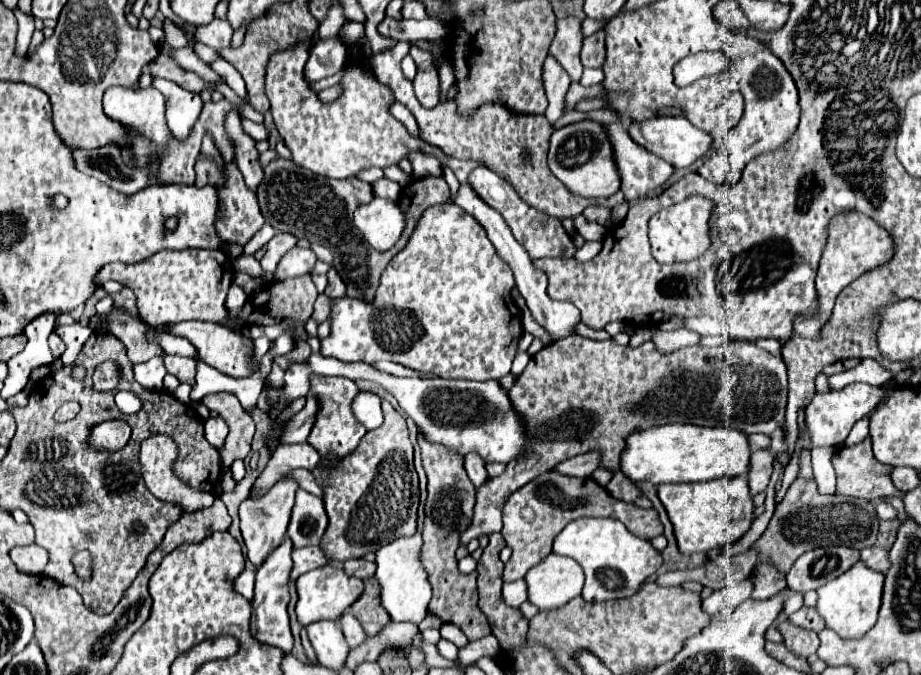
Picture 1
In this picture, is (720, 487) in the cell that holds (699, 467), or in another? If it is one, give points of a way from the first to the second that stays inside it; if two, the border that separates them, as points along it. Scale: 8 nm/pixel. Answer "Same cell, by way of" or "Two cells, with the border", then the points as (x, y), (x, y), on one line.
Two cells, with the border (657, 487), (661, 484), (668, 483), (706, 482), (709, 480), (714, 480), (715, 478), (722, 478), (723, 476), (745, 476)

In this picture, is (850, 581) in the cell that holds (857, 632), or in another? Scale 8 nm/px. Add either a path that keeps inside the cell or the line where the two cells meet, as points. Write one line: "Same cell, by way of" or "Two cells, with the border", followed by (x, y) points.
Same cell, by way of (849, 606)

